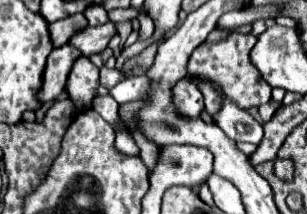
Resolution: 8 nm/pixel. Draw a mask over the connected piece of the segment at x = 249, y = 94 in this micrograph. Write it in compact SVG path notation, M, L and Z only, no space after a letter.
M232 34L224 42L206 44L206 46L196 48L188 60L188 74L204 76L204 78L220 84L220 88L224 88L224 94L230 100L236 100L236 104L240 104L240 108L252 108L252 106L266 104L270 100L272 86L266 84L264 80L260 80L260 74L256 72L256 68L252 68L252 62L250 62L250 50L254 48L256 40L258 38L254 34Z

